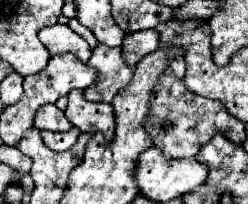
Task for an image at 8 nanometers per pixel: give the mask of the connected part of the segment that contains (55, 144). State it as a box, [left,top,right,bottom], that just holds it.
[41,128,81,152]

